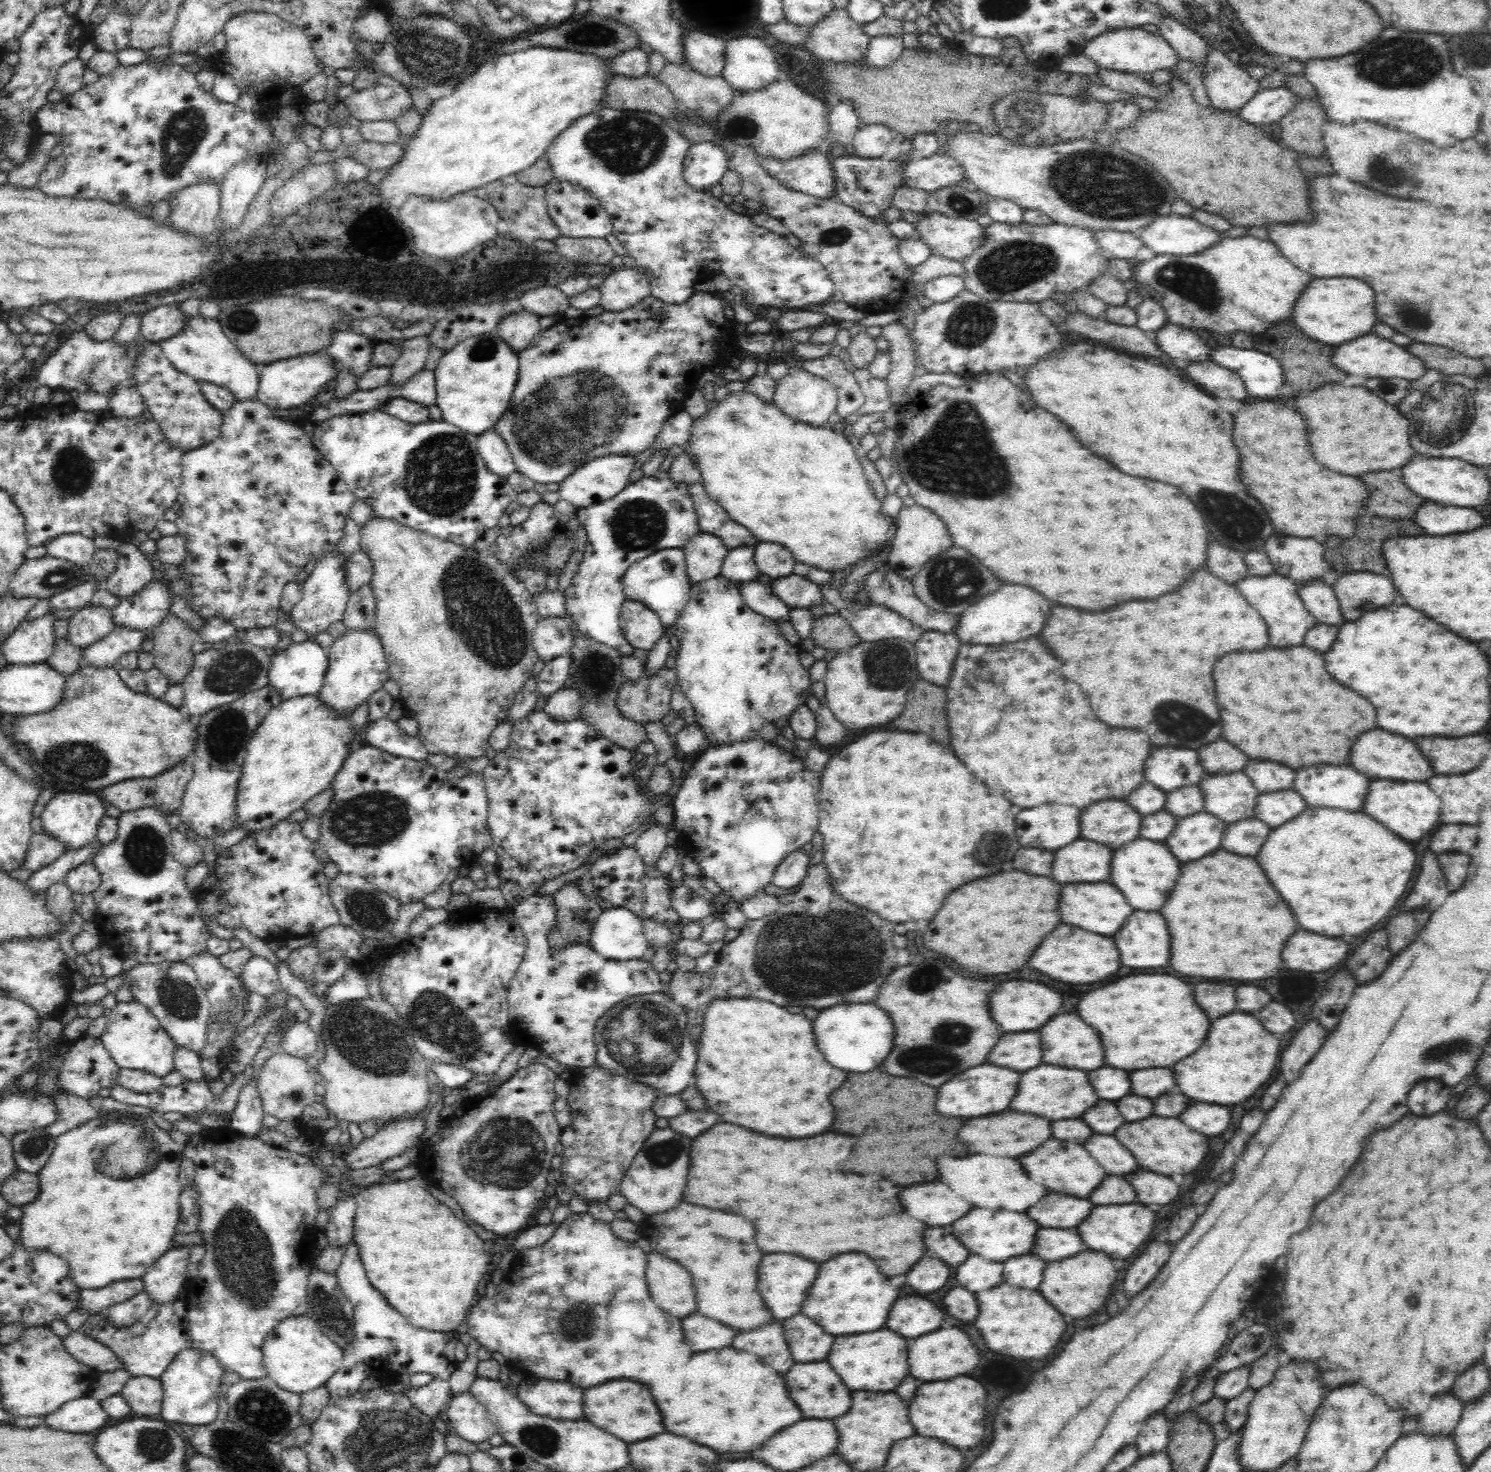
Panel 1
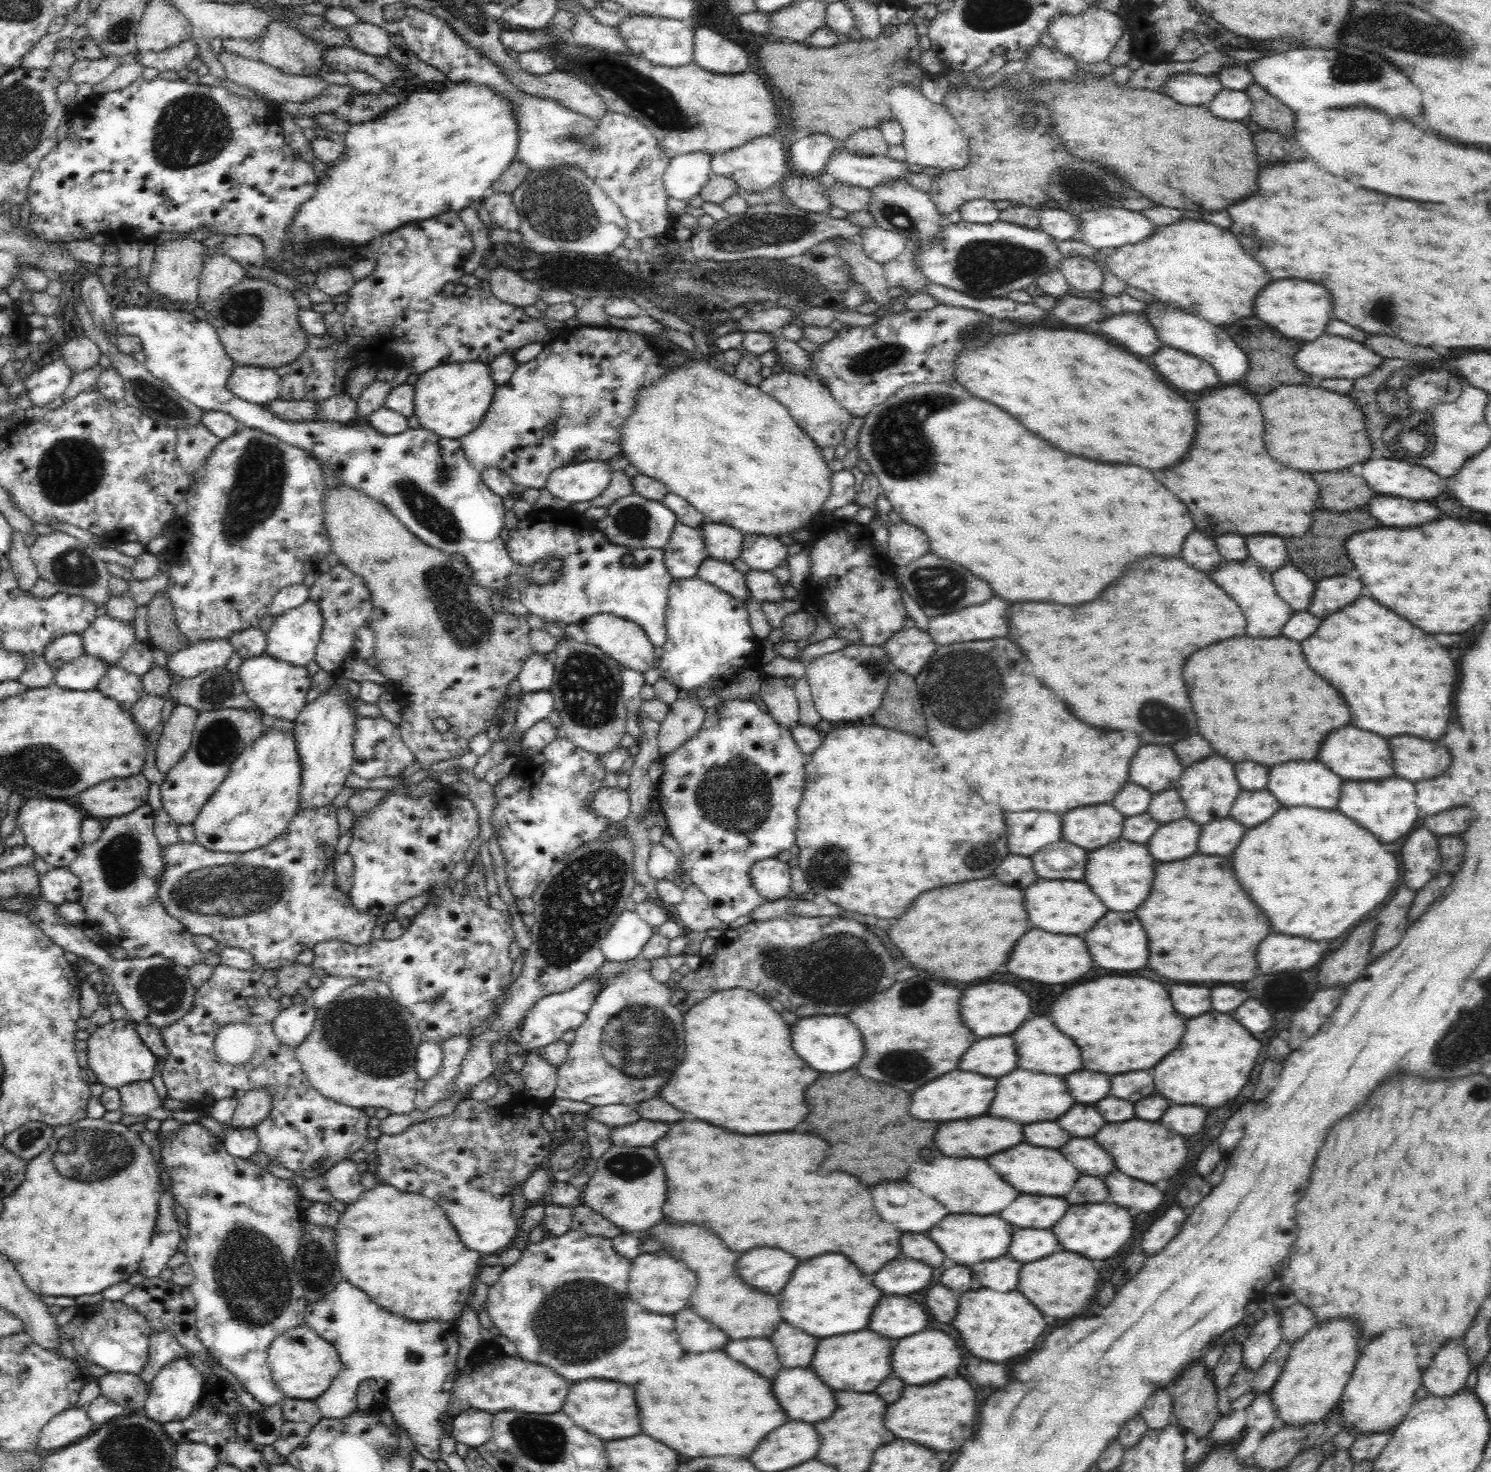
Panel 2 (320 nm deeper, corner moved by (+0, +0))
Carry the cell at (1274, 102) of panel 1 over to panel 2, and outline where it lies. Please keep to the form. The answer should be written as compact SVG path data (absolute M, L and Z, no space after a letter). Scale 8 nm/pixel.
M1222 89L1208 102L1210 113L1227 121L1242 121L1250 113L1252 101L1244 91Z

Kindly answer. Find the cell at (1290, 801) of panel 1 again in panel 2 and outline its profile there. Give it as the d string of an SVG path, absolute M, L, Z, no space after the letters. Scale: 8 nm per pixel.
M1265 788L1255 791L1240 791L1228 816L1244 826L1258 826L1268 820L1280 808L1276 797Z

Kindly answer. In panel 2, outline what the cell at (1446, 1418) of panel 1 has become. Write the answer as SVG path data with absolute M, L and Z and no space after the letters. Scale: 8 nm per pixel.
M1463 1338L1450 1340L1442 1352L1434 1354L1423 1371L1422 1383L1430 1394L1438 1397L1452 1397L1466 1384L1472 1367Z

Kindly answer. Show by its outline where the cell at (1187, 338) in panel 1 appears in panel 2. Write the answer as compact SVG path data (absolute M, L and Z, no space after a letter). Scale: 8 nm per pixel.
M1142 313L1112 314L1098 324L1100 332L1108 334L1116 344L1128 348L1132 354L1150 356L1164 345L1160 343L1152 325Z

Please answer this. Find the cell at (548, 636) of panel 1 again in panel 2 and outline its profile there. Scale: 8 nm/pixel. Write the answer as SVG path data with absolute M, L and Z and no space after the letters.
M530 655L517 675L520 691L522 693L549 691L554 672L554 660L550 661L548 655Z

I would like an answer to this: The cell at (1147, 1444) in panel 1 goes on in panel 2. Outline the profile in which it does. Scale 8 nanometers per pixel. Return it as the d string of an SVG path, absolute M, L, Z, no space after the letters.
M1169 1388L1154 1390L1154 1394L1148 1398L1146 1406L1140 1410L1140 1415L1150 1429L1160 1429L1168 1424L1176 1423Z

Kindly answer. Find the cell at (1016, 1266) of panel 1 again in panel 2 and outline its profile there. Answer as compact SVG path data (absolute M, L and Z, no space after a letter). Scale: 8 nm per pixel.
M1000 1256L994 1260L974 1264L972 1272L974 1272L974 1278L980 1280L982 1288L992 1288L996 1292L1010 1292L1018 1284L1020 1266L1022 1266L1020 1262Z

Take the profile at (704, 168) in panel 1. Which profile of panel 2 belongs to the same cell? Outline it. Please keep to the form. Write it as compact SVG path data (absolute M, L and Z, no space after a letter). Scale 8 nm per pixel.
M690 153L676 156L668 162L662 176L662 185L668 198L687 201L698 194L710 174L710 155Z

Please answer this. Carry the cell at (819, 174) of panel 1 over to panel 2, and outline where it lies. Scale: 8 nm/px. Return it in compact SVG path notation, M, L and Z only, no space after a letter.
M772 135L756 136L742 146L710 154L710 172L730 178L736 186L752 192L762 192L780 182L782 178L795 176L788 168L786 142L782 137Z

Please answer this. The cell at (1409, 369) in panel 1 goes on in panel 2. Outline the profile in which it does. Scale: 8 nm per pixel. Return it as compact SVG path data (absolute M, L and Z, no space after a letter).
M1321 334L1318 340L1303 343L1304 346L1294 354L1296 367L1310 376L1320 376L1324 379L1348 379L1354 381L1360 376L1366 376L1382 364L1383 358L1374 351L1364 348L1362 343L1354 342L1348 338Z

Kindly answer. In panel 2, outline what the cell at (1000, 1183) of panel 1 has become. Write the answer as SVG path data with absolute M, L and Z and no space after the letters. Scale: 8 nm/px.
M940 1156L930 1164L912 1162L908 1170L908 1184L926 1192L928 1196L936 1198L940 1204L946 1206L950 1214L998 1214L1002 1208L1010 1206L1016 1196L1020 1196L1018 1190L1008 1186L992 1168L978 1158L948 1158Z

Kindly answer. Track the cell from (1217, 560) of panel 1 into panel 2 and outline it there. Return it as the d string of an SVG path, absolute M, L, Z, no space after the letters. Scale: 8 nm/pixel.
M1192 530L1182 546L1182 558L1196 570L1208 573L1216 568L1223 558L1218 553L1214 540L1202 536L1200 532Z

